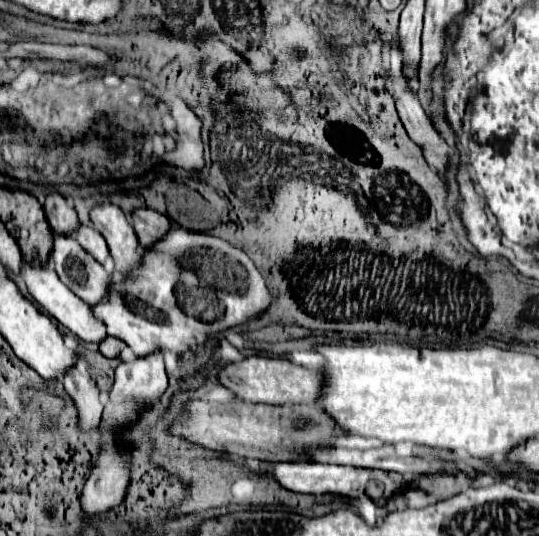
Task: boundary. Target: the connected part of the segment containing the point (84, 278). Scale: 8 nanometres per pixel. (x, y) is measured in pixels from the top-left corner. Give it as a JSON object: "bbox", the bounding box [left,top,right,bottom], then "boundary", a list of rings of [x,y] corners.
{"bbox":[50,236,112,304],"boundary":[[[56,236],[50,262],[58,278],[86,304],[100,304],[110,288],[112,276],[70,236]]]}

